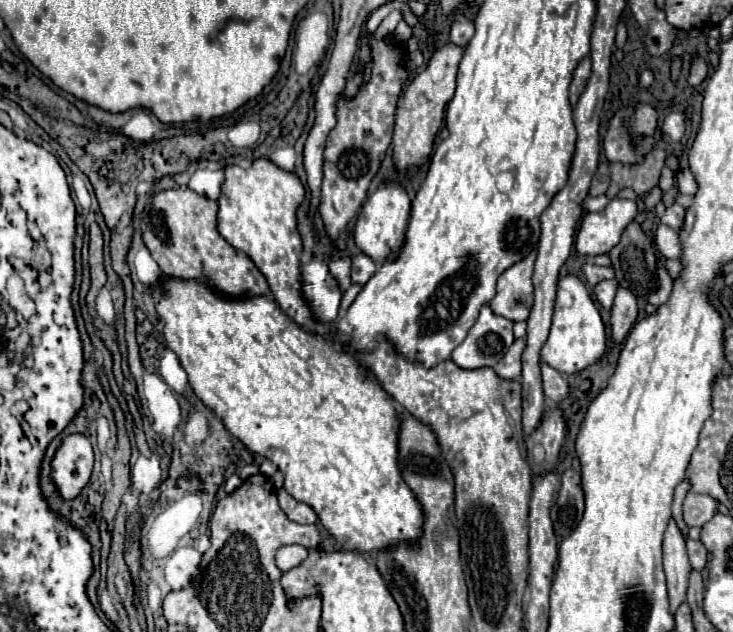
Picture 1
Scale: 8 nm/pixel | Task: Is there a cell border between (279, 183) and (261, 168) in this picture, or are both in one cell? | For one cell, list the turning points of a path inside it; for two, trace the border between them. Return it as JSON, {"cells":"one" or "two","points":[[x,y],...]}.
{"cells":"one","points":[[272,176]]}

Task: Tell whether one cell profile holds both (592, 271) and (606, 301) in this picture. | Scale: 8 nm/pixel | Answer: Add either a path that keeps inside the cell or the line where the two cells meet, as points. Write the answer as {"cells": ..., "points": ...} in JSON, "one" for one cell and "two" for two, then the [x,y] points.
{"cells":"two","points":[[591,288],[595,287],[597,284],[599,284],[599,282],[602,282],[603,280],[615,279]]}

